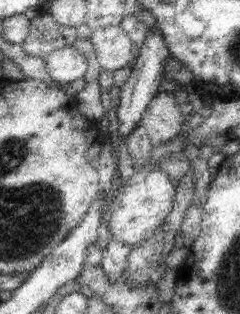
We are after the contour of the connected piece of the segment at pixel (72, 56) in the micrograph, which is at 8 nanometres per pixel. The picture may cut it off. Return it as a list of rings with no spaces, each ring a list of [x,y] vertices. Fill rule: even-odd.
[[[65,46],[52,52],[46,59],[46,71],[53,82],[68,84],[83,79],[87,70],[87,59],[74,46]]]

